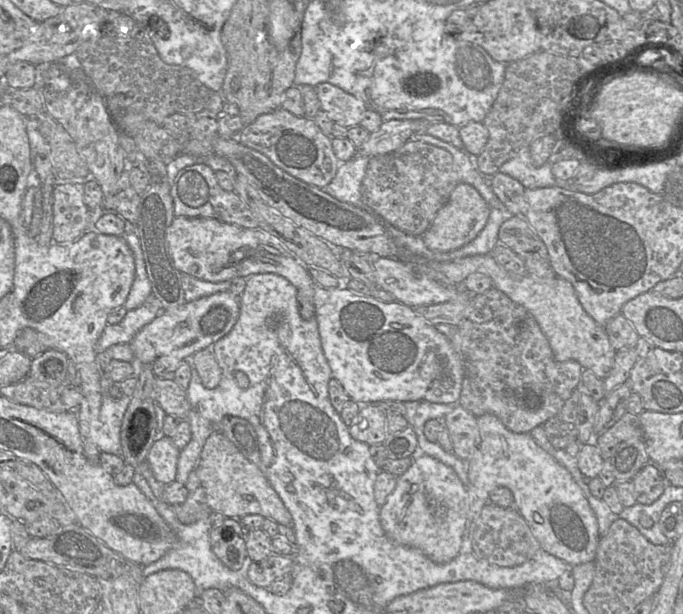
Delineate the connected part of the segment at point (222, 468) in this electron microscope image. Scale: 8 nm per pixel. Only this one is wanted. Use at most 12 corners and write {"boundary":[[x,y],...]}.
{"boundary":[[222,432],[195,472],[212,511],[292,527],[263,471]]}

